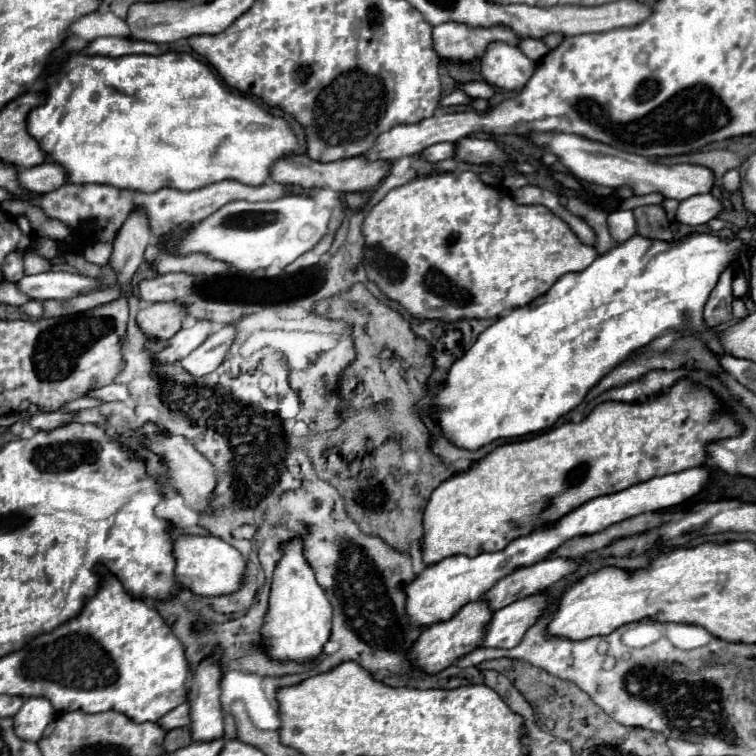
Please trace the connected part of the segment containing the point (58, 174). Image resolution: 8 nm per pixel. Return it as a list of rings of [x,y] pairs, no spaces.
[[[44,162],[40,166],[20,170],[18,178],[22,178],[22,186],[26,186],[26,190],[46,194],[46,192],[54,192],[60,186],[64,186],[68,180],[68,174],[64,166],[56,162]]]

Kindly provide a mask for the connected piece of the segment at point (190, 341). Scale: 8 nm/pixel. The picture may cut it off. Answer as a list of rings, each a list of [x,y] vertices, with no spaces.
[[[196,320],[192,326],[182,328],[174,338],[170,338],[168,346],[160,354],[154,356],[154,362],[166,364],[166,362],[186,358],[186,354],[196,350],[214,330],[216,326],[212,320]]]

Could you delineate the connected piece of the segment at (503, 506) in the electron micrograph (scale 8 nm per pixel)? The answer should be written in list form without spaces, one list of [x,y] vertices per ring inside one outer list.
[[[688,378],[678,380],[670,392],[658,394],[646,402],[602,402],[582,422],[566,422],[528,440],[506,442],[486,458],[474,462],[466,472],[454,474],[442,482],[432,492],[424,510],[422,560],[430,566],[456,554],[478,556],[482,552],[504,550],[514,538],[556,522],[596,496],[626,490],[654,476],[702,466],[708,460],[708,444],[740,434],[742,426],[712,394],[712,390],[698,386]]]

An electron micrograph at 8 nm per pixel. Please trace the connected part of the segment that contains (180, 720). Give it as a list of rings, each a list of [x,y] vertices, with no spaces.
[[[188,702],[180,704],[180,706],[174,708],[170,714],[166,714],[164,718],[160,718],[158,724],[160,724],[162,728],[166,728],[166,730],[188,726],[188,724],[190,724],[190,704],[188,704]]]

